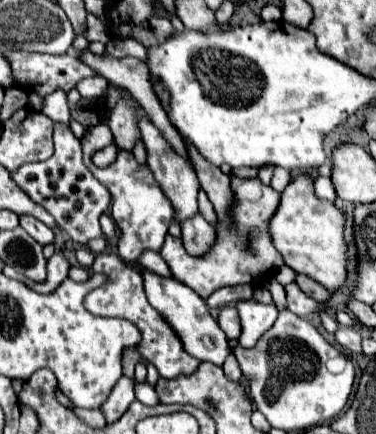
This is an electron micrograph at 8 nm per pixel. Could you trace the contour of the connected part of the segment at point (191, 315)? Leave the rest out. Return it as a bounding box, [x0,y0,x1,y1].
[140,269,232,365]

